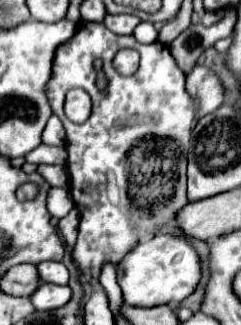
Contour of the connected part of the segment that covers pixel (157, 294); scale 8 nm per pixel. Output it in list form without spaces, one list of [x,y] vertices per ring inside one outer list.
[[[158,235],[150,241],[136,245],[124,255],[120,265],[120,289],[126,305],[132,307],[156,307],[176,305],[188,297],[200,281],[198,253],[188,245],[184,237]]]

